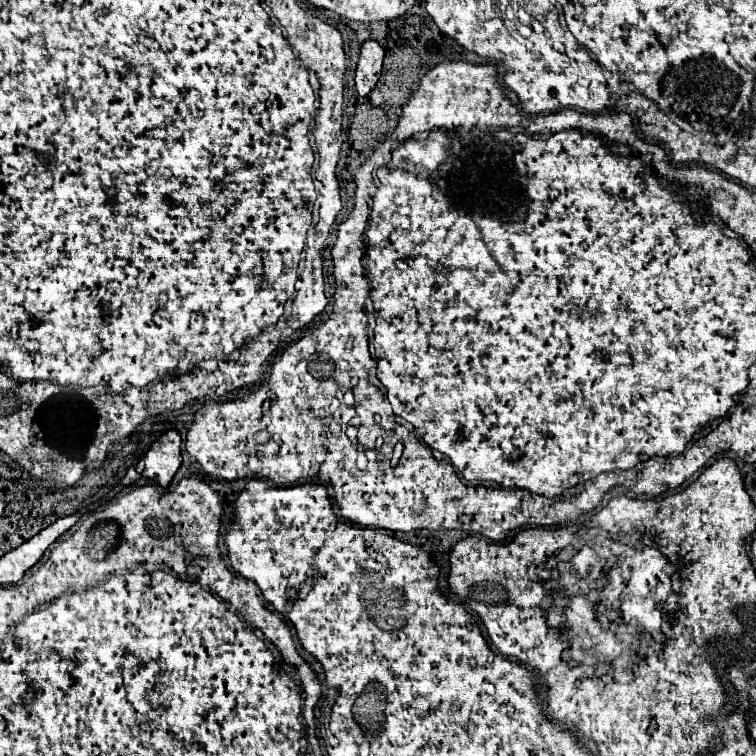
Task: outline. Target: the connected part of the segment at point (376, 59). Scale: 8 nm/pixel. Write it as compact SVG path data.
M367 40L361 46L361 54L355 70L355 86L359 96L367 96L375 88L381 74L383 56L385 56L385 50L375 40Z

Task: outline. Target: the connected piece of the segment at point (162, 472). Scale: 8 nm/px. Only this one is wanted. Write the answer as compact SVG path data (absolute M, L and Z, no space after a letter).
M175 430L165 432L157 442L151 444L143 456L143 476L159 486L167 486L181 466L181 436Z

